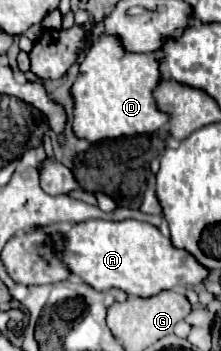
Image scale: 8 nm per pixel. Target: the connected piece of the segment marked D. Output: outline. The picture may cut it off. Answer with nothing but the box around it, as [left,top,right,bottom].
[72,33,168,143]

